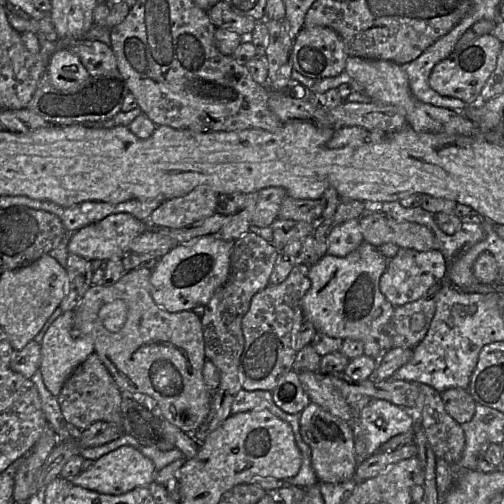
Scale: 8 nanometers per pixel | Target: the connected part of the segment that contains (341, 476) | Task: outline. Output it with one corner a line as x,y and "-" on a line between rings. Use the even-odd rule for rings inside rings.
310,402
300,414
300,435
311,449
311,464
319,482
343,483
354,478
357,461
350,424

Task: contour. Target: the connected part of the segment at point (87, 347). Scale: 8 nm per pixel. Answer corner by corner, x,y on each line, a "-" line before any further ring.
65,311
59,315
45,332
41,342
41,361
39,371
47,390
57,398
72,372
94,353
93,340
89,336
74,338
71,330
74,325
75,311

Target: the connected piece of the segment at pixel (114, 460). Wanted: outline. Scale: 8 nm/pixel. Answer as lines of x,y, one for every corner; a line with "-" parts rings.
121,446
94,461
91,467
69,481
101,494
122,495
153,482
156,473
153,462
132,446

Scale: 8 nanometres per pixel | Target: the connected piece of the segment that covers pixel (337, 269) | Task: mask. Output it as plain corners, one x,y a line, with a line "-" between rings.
365,241
344,257
325,254
309,268
311,286
302,299
304,319
330,337
363,342
364,355
380,359
391,348
387,324
395,309
379,289
387,264
379,249

